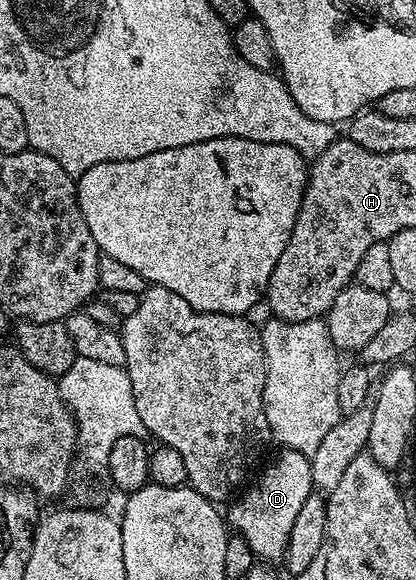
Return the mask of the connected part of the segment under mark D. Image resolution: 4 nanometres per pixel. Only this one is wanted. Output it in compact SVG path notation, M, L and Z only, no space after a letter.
M281 449L279 455L259 471L260 476L237 497L238 502L227 511L226 520L229 527L237 535L243 536L252 548L252 554L259 561L274 562L270 560L281 561L286 554L288 546L288 534L292 534L292 525L297 517L298 511L304 506L304 502L313 495L314 487L312 482L312 472L309 457L300 451L290 449Z

